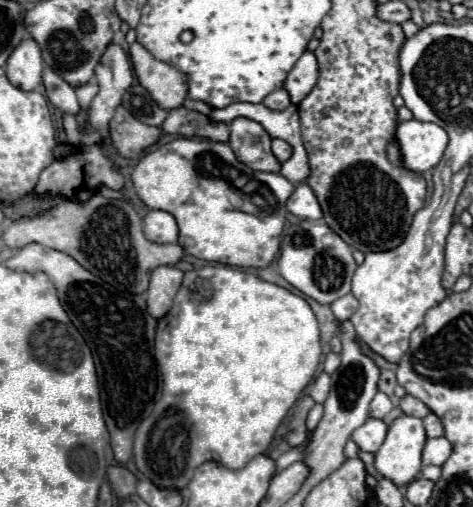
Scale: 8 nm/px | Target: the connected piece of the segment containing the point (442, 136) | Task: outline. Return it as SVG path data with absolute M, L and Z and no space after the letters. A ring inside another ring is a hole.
M420 120L400 122L396 138L400 142L404 166L414 172L432 170L448 146L448 134L444 128Z

